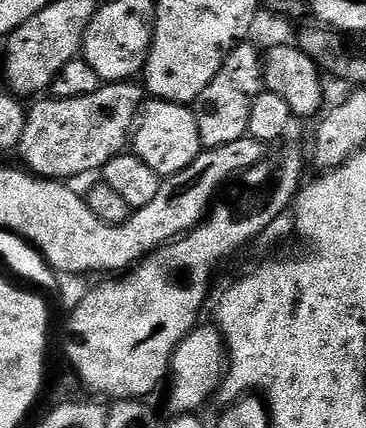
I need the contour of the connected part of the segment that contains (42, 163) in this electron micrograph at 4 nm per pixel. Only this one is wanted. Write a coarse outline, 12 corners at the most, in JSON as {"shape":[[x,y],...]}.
{"shape":[[132,81],[28,109],[37,177],[72,179],[125,152],[146,93]]}

